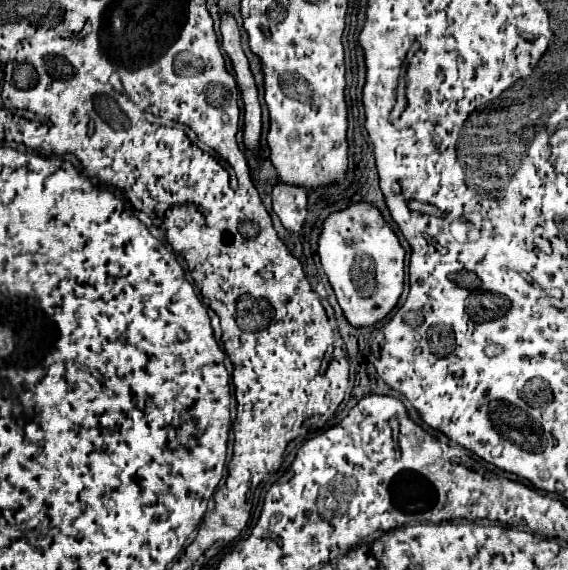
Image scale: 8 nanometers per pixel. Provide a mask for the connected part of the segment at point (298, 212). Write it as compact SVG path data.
M278 181L272 189L272 209L288 231L300 233L306 219L306 191Z

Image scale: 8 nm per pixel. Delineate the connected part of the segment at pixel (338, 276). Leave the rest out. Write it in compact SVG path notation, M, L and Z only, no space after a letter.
M352 203L344 211L328 215L318 237L318 255L338 303L354 327L378 323L398 303L404 287L406 253L390 223L372 203Z

